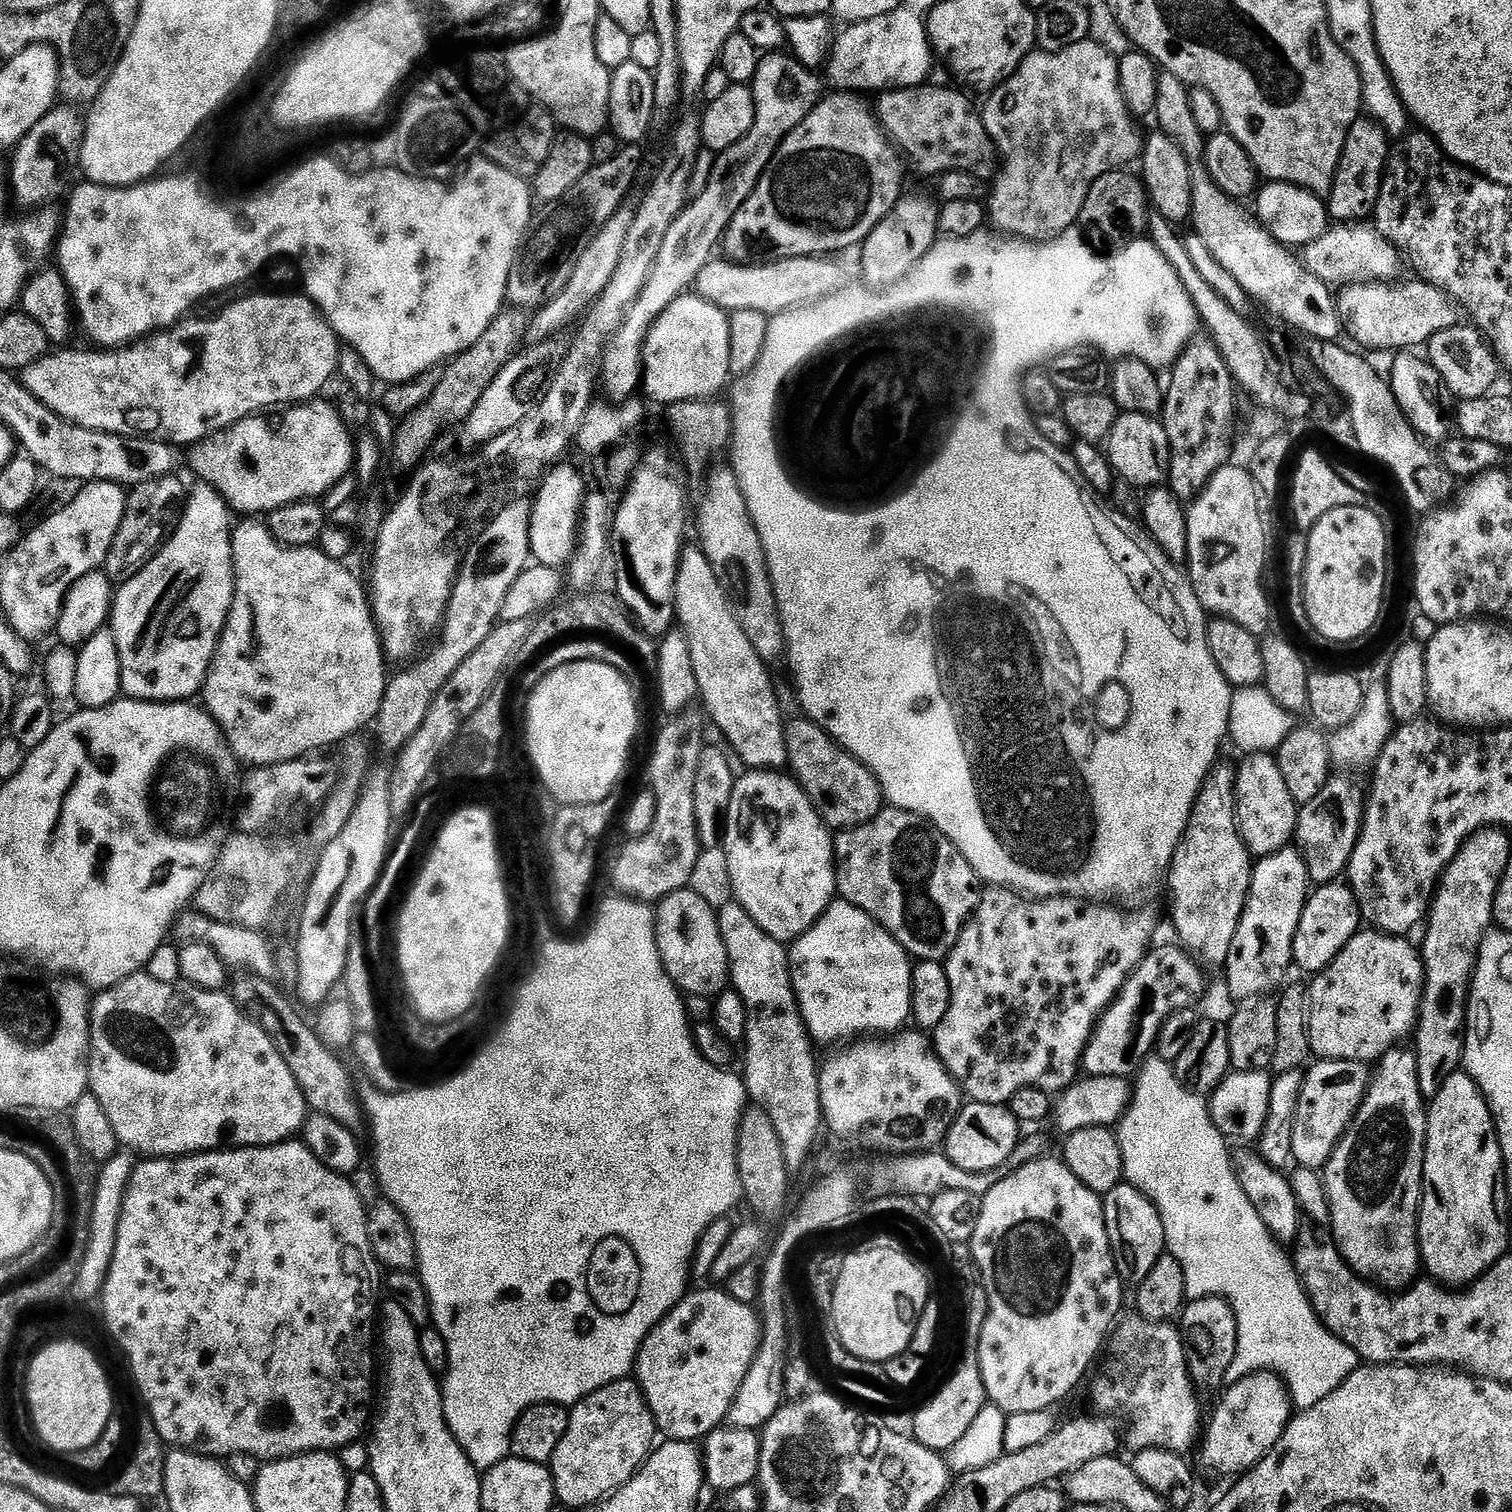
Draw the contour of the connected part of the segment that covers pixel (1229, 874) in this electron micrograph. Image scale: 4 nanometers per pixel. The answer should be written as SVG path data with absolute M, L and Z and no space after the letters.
M1220 760L1209 769L1192 807L1184 837L1180 839L1172 855L1172 863L1166 869L1168 896L1172 899L1172 924L1176 927L1175 939L1208 970L1223 969L1230 954L1230 942L1234 942L1234 930L1238 930L1254 867L1254 857L1244 845L1240 828L1236 824L1236 769L1237 765L1228 760Z

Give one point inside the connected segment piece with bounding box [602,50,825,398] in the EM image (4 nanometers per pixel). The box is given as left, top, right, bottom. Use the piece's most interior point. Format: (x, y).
(785, 92)

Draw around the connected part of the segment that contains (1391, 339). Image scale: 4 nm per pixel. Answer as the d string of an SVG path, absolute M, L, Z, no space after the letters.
M1413 280L1406 286L1401 282L1364 281L1345 285L1337 295L1337 312L1345 333L1361 349L1412 350L1423 347L1440 330L1457 327L1462 320L1461 309L1445 292L1432 284Z

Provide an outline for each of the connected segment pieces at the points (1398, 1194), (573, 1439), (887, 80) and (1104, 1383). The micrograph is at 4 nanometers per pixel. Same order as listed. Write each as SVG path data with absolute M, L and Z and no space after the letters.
M1397 1046L1380 1057L1375 1065L1374 1075L1360 1108L1322 1169L1331 1216L1330 1232L1340 1248L1340 1255L1357 1276L1384 1290L1407 1289L1422 1268L1418 1217L1420 1193L1424 1191L1424 1139L1427 1125L1428 1113L1424 1095L1420 1093L1416 1053L1409 1049L1407 1052L1404 1046Z
M635 1379L613 1380L611 1384L594 1390L589 1396L584 1396L579 1402L571 1405L568 1425L550 1461L557 1501L561 1505L564 1503L568 1508L583 1510L586 1506L596 1504L604 1497L617 1492L648 1459L655 1436L658 1436L656 1419L652 1416L644 1392Z
M901 6L890 14L863 20L858 24L851 24L845 29L845 32L840 36L840 41L838 39L835 41L834 51L830 56L832 80L837 84L837 89L853 94L869 94L868 92L883 94L898 88L918 88L927 81L924 79L932 72L934 47L928 36L925 13Z
M1125 1315L1110 1332L1104 1365L1092 1388L1092 1400L1100 1411L1097 1413L1125 1412L1132 1419L1128 1444L1133 1453L1163 1448L1166 1452L1188 1454L1196 1431L1201 1431L1202 1420L1200 1424L1198 1388L1189 1372L1190 1356L1181 1329L1172 1322L1131 1315Z

